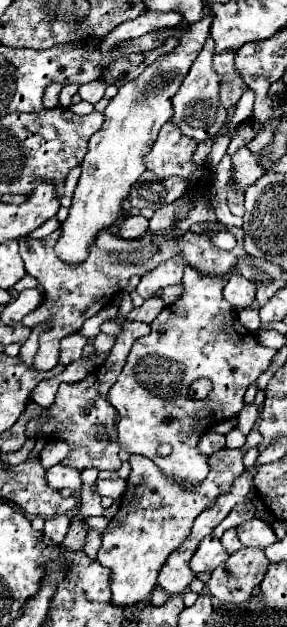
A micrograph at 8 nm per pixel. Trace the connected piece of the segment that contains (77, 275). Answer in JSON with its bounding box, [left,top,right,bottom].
[20,228,248,370]

